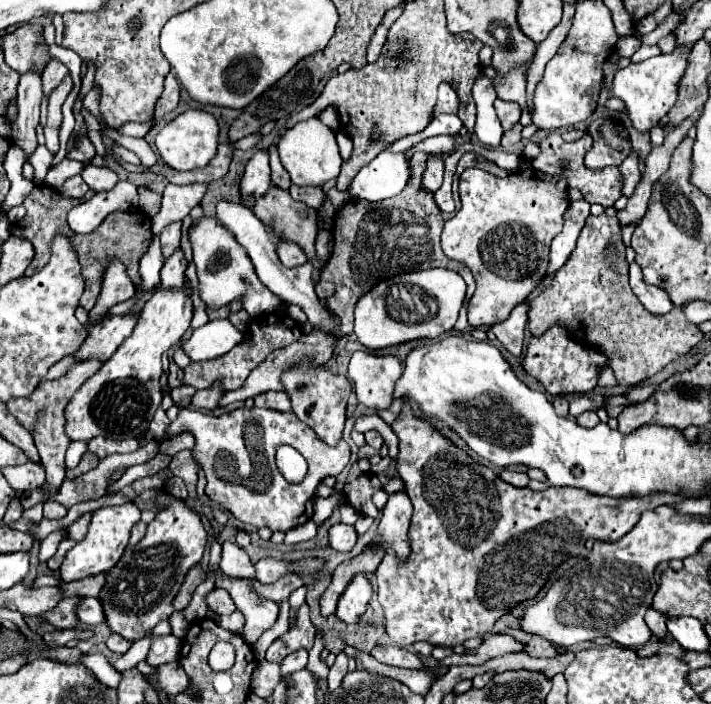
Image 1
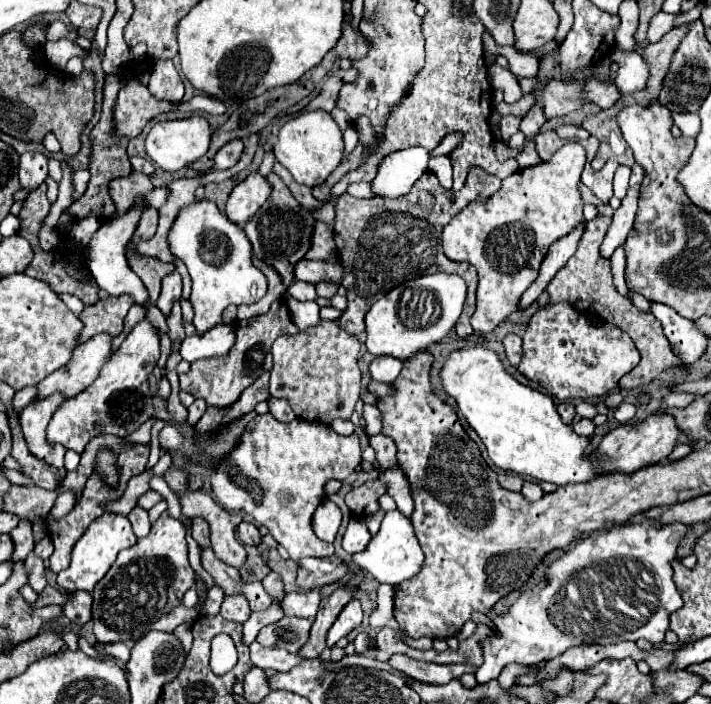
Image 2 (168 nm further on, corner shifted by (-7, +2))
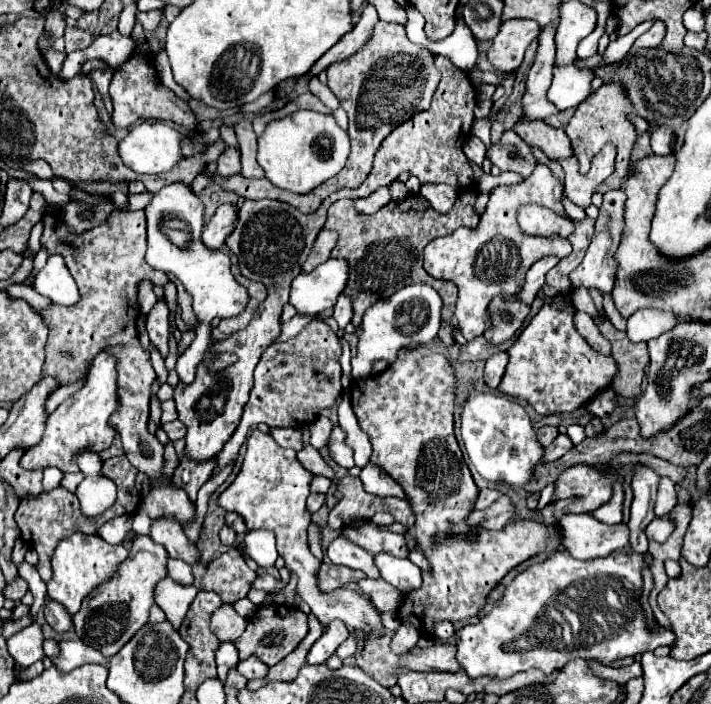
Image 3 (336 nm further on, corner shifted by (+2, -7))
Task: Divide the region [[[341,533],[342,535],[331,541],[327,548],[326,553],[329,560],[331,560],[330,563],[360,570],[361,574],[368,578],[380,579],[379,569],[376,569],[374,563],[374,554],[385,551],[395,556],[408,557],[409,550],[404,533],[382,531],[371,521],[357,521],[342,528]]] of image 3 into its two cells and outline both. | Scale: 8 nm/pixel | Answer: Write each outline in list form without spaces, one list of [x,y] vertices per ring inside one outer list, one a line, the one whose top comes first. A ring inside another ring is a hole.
[[[357,521],[342,528],[341,533],[371,555],[385,551],[395,556],[408,557],[404,533],[382,531],[371,521]]]
[[[340,535],[330,542],[327,556],[330,563],[360,570],[363,576],[380,579],[379,569],[376,569],[374,555],[369,554],[362,546],[351,542],[346,535]]]

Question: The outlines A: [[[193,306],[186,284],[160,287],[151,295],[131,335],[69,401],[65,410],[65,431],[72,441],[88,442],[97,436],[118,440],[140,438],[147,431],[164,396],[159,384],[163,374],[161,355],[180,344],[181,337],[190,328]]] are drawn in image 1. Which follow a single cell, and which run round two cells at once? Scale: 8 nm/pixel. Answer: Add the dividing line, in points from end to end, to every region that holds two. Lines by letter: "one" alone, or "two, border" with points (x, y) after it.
A: one

